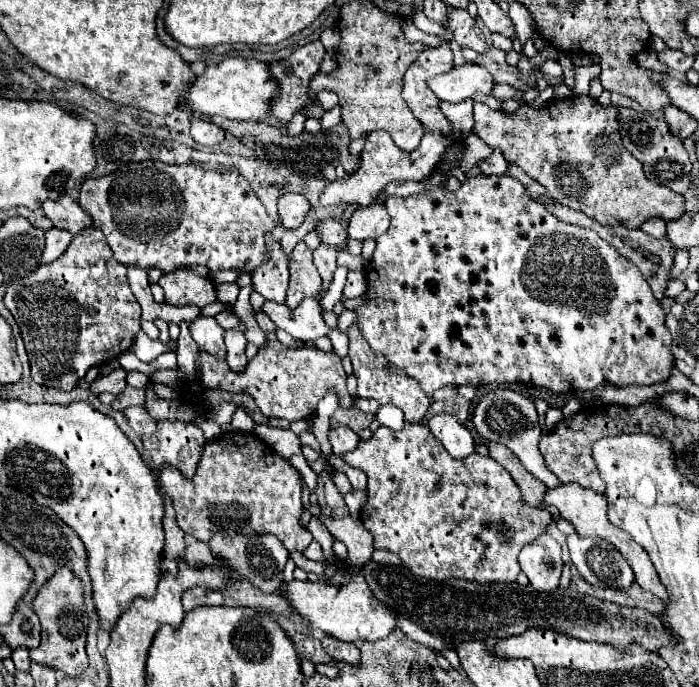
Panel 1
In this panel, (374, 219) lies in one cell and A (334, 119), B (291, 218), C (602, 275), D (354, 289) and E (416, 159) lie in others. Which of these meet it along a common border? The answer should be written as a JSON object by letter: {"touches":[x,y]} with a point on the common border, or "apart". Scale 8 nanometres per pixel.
{"A":"apart","B":"apart","C":{"touches":[389,220]},"D":"apart","E":{"touches":[364,206]}}

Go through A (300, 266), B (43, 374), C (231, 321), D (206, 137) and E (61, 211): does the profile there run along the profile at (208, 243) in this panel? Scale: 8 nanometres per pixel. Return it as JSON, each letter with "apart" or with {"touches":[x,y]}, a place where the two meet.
{"A":"apart","B":{"touches":[109,245]},"C":"apart","D":"apart","E":{"touches":[86,211]}}

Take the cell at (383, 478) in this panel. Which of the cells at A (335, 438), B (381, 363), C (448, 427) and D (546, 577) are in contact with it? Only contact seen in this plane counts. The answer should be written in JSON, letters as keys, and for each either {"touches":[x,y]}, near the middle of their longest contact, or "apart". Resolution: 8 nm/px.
{"A":{"touches":[352,449]},"B":{"touches":[415,423]},"C":{"touches":[444,446]},"D":{"touches":[524,546]}}

